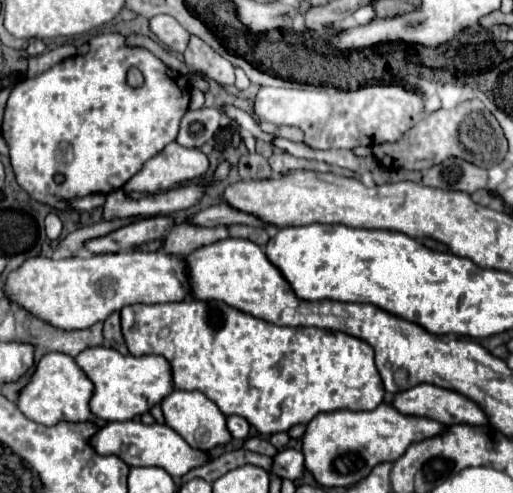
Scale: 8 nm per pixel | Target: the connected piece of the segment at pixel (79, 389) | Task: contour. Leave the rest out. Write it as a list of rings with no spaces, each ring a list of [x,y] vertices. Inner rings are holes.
[[[49,352],[41,358],[37,364],[31,382],[21,390],[17,406],[19,410],[33,422],[43,426],[55,426],[61,420],[67,422],[93,422],[101,426],[101,420],[93,416],[89,408],[89,400],[93,396],[95,388],[93,382],[87,378],[87,374],[77,366],[73,358],[61,352]]]

